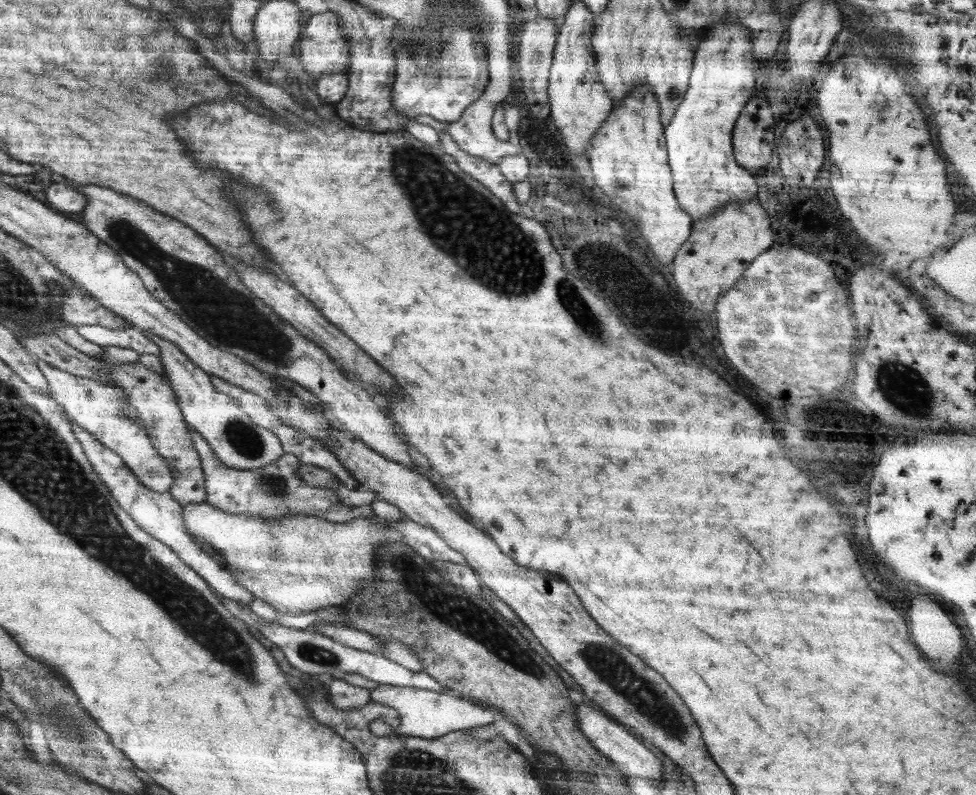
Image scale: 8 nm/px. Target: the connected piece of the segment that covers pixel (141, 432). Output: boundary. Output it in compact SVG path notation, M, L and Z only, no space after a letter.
M34 357L38 368L45 376L52 398L58 402L66 415L78 426L91 432L106 448L117 452L126 466L134 473L134 476L150 490L156 492L168 492L174 482L174 475L164 457L151 445L145 428L127 417L125 413L125 392L118 387L104 385L96 380L74 376L64 372L55 365L48 364Z

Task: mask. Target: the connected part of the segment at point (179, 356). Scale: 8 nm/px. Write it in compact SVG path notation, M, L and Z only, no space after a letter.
M144 330L144 334L159 346L159 357L163 362L168 384L177 396L181 421L185 421L204 437L222 464L244 470L264 468L272 465L272 462L285 453L276 434L254 424L235 399L218 392L211 383L211 376L196 366L173 342L147 330Z

